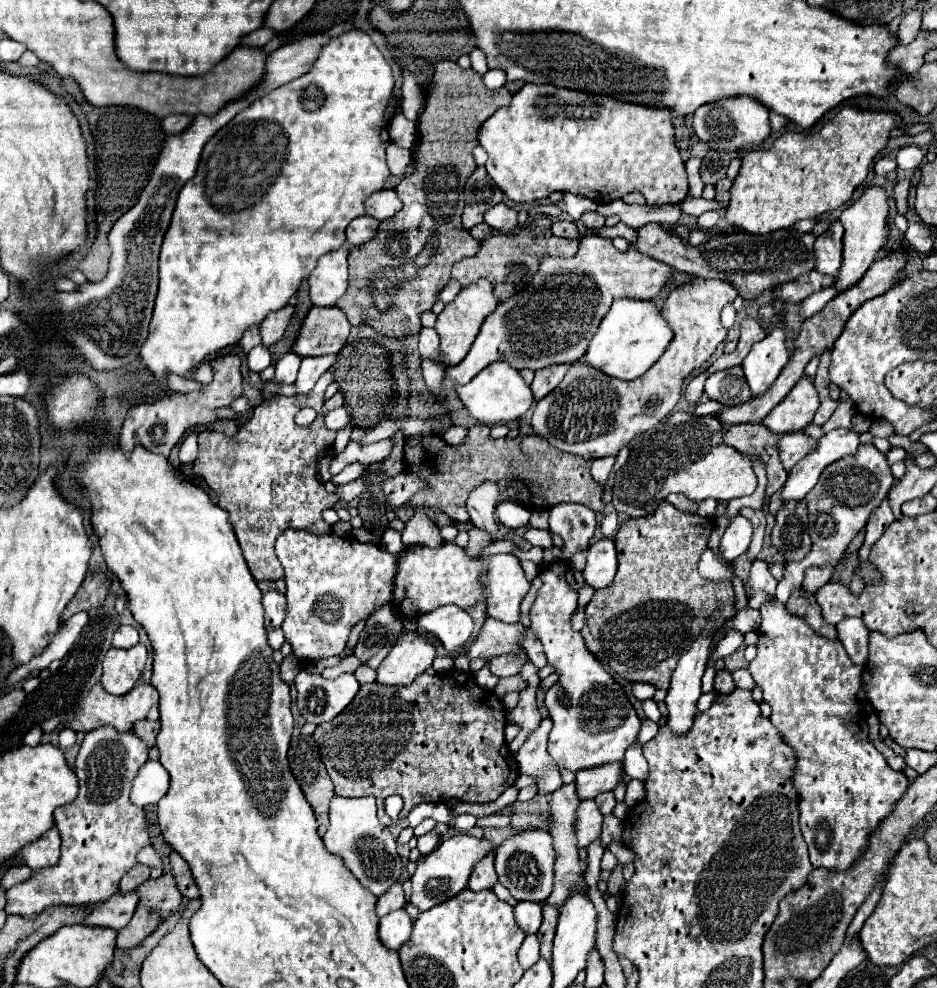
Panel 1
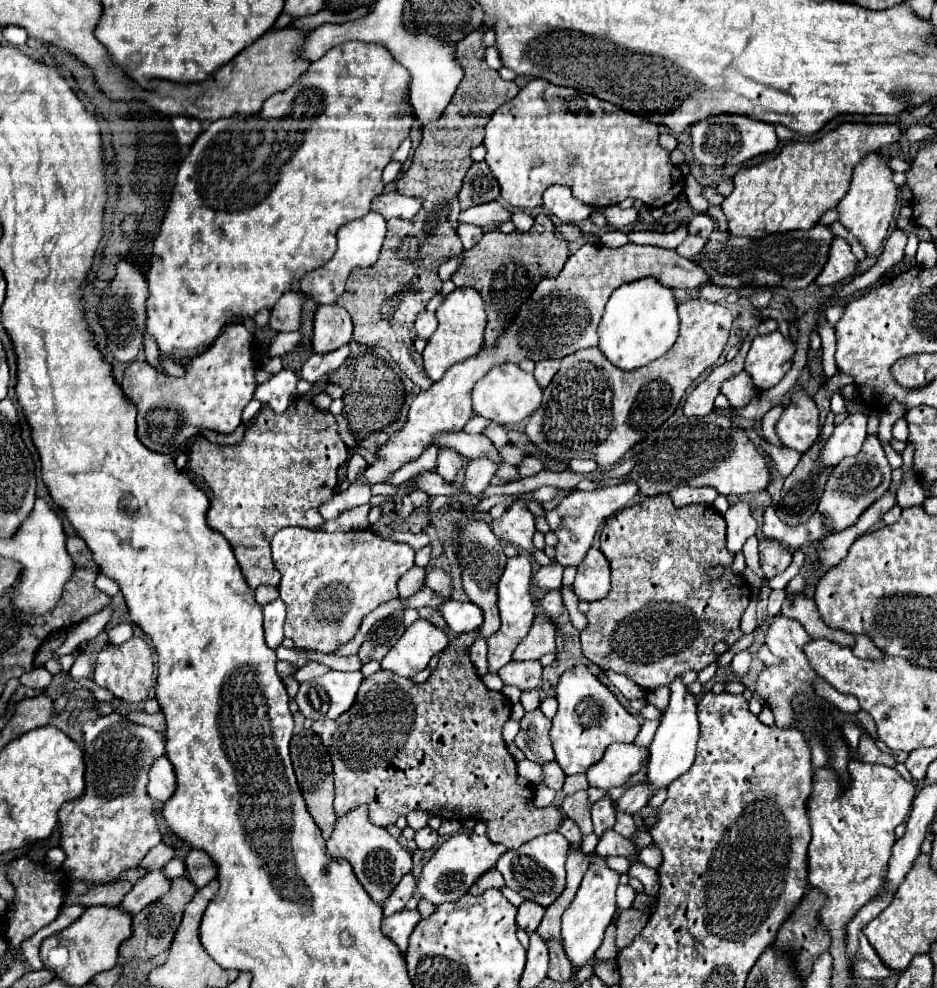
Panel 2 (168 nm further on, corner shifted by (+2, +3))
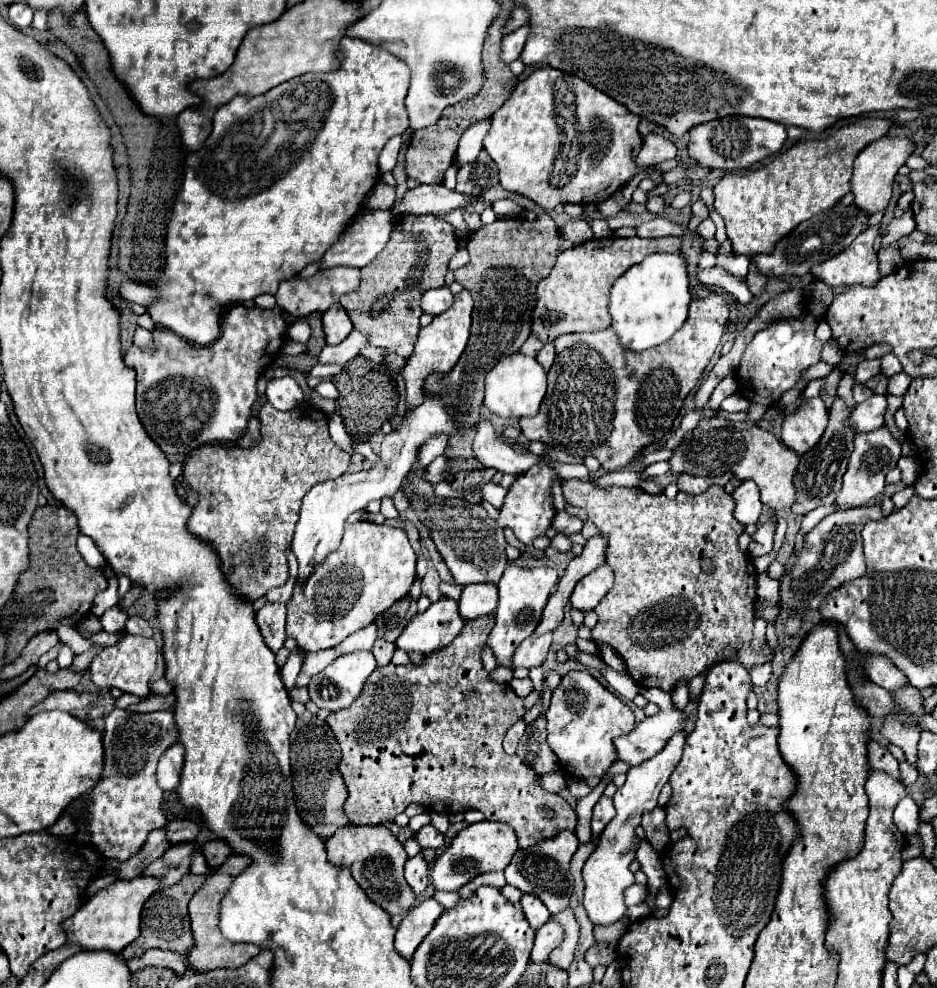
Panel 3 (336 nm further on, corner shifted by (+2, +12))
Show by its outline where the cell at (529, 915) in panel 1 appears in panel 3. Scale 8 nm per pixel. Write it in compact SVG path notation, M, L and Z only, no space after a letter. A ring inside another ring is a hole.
M523 894L523 898L521 898L521 908L523 908L523 914L525 914L525 918L527 918L527 922L537 930L537 928L541 928L547 920L549 920L549 910L545 908L545 904L537 898L537 896L533 896L533 894Z

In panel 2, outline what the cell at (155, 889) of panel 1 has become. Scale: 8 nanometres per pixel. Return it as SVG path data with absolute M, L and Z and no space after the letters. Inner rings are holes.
M187 877L173 879L171 891L161 901L153 903L149 907L149 911L141 911L141 913L133 915L133 935L121 945L121 957L127 959L127 961L129 959L151 959L151 957L167 951L173 937L175 937L175 931L177 931L177 927L181 923L183 909L187 905L187 901L193 899L195 893L197 893L197 887Z

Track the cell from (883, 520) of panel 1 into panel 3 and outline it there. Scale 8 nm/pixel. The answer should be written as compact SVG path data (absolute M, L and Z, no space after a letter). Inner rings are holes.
M907 486L907 488L903 488L903 490L899 490L897 494L893 494L893 504L895 504L895 508L903 508L909 500L911 500L911 496L915 494L915 490L911 488L911 486Z

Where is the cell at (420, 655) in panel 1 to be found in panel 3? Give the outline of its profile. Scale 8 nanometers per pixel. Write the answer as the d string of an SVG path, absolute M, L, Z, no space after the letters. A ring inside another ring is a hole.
M443 598L433 602L425 612L417 612L397 638L397 648L417 654L433 654L445 648L465 626L457 616L457 602Z

